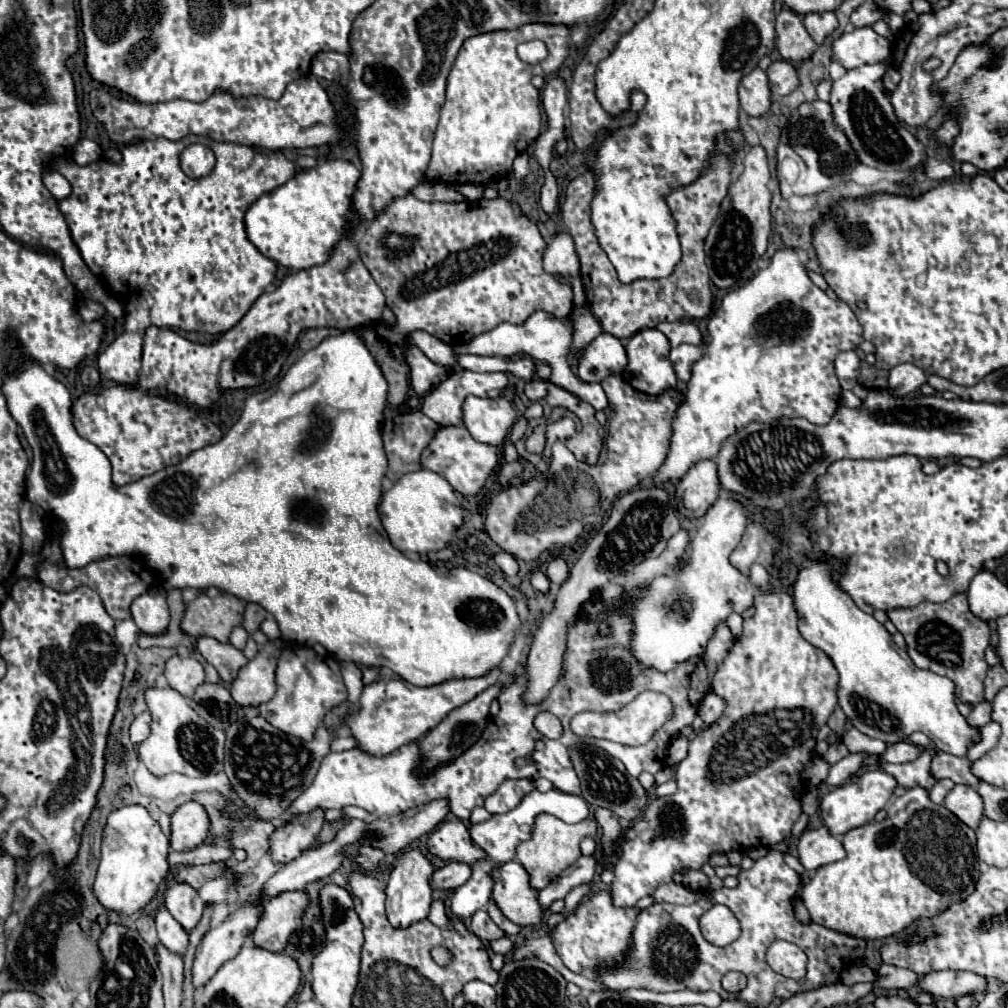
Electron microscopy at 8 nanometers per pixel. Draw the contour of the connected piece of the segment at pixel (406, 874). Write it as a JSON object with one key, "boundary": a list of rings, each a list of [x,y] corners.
{"boundary":[[[419,850],[405,852],[399,858],[399,864],[395,864],[387,882],[387,918],[393,928],[409,928],[411,924],[417,924],[427,918],[433,902],[429,874],[433,874],[433,866]]]}

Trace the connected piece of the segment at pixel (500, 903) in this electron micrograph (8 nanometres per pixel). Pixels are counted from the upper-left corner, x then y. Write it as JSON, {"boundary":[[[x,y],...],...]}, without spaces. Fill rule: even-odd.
{"boundary":[[[505,862],[491,870],[493,902],[515,924],[535,926],[541,922],[541,908],[537,906],[537,890],[529,886],[527,870],[517,862]]]}

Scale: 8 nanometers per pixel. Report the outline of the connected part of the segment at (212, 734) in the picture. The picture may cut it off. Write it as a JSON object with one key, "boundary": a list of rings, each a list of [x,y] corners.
{"boundary":[[[153,686],[145,692],[147,708],[153,716],[151,736],[143,740],[139,748],[139,758],[153,774],[169,774],[181,772],[187,776],[203,776],[207,772],[223,770],[223,746],[225,734],[223,730],[205,722],[191,706],[185,696],[181,696],[173,688]]]}

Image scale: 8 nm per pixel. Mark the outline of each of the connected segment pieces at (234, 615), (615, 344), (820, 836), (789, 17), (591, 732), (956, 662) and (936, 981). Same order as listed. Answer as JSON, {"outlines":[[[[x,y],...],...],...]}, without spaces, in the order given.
{"outlines":[[[[201,594],[185,604],[181,630],[193,638],[213,636],[219,642],[229,642],[231,630],[243,620],[243,610],[245,602],[233,594],[219,594],[215,598]]],[[[613,334],[597,336],[579,360],[577,376],[583,382],[601,382],[609,374],[621,374],[627,366],[627,354],[619,338]]],[[[825,826],[805,830],[799,838],[797,850],[799,850],[799,862],[803,864],[805,870],[817,870],[845,856],[841,842],[835,840]]],[[[783,8],[781,14],[777,16],[775,30],[777,30],[777,50],[785,60],[801,62],[809,58],[817,48],[815,40],[807,34],[801,16],[789,8]]],[[[643,692],[639,694],[631,704],[627,704],[623,710],[613,714],[599,714],[599,712],[581,712],[571,720],[571,730],[577,736],[589,736],[589,738],[605,738],[611,742],[619,742],[625,746],[641,746],[649,742],[649,738],[671,718],[673,706],[665,694],[657,692]]],[[[965,592],[951,596],[943,604],[921,602],[913,608],[893,608],[887,610],[887,616],[903,634],[907,642],[907,654],[915,666],[953,680],[955,696],[961,702],[983,702],[983,680],[989,668],[985,662],[985,648],[991,640],[991,632],[989,626],[969,610]]],[[[939,970],[927,972],[921,976],[917,986],[923,992],[929,992],[937,998],[959,998],[963,994],[981,994],[987,990],[987,980],[969,974],[969,972],[953,972],[953,970]]]]}

